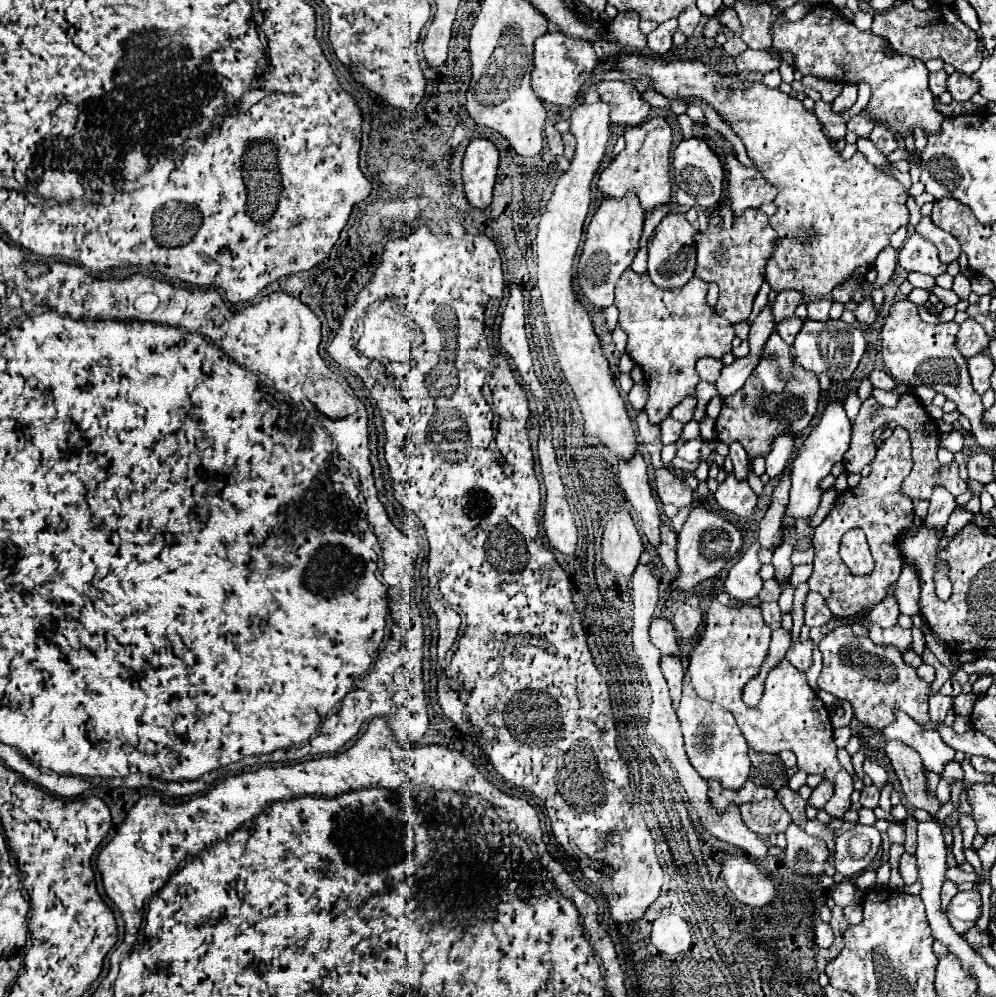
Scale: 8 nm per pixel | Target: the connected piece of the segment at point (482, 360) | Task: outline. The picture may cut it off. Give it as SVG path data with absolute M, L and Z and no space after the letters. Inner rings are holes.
M423 224L423 226L419 226L419 228L417 228L417 230L413 230L413 234L409 234L409 236L405 236L405 238L395 238L395 240L389 240L389 242L387 242L387 244L385 244L385 252L383 252L383 256L381 256L381 260L379 260L379 266L377 266L377 268L375 268L375 272L373 272L373 278L371 278L371 280L369 280L369 284L367 284L367 286L365 286L365 288L363 288L363 290L361 290L361 292L359 292L359 294L357 294L357 298L355 298L355 304L353 304L353 306L349 306L349 308L347 308L347 312L345 312L345 316L343 316L343 320L341 320L341 326L339 326L339 330L337 330L337 334L335 334L335 338L333 338L333 342L331 342L331 344L329 344L329 350L327 350L327 352L329 352L329 356L331 356L331 358L333 358L333 360L335 360L335 362L337 362L337 364L339 364L339 366L343 366L343 368L347 368L347 370L355 370L355 372L357 372L357 374L359 374L359 376L361 376L361 380L363 380L363 384L365 384L365 388L367 388L367 390L369 390L369 392L371 392L371 396L373 396L373 398L375 398L375 402L377 402L377 406L379 406L379 410L381 410L381 418L383 418L383 428L385 428L385 436L387 436L387 442L385 442L385 460L387 460L387 464L389 464L389 472L391 472L391 480L393 480L393 494L395 494L395 500L397 500L397 502L399 502L399 504L401 504L401 506L403 506L403 508L409 508L409 510L411 510L411 512L413 512L413 514L415 514L415 516L417 516L417 518L419 518L419 520L421 520L421 522L423 522L423 526L425 526L425 531L424 531L424 530L423 530L423 532L424 532L424 536L426 536L426 534L425 534L425 532L427 532L427 537L426 537L426 544L427 544L427 545L426 545L426 549L425 549L425 553L424 553L424 554L425 554L425 556L424 556L424 558L425 558L425 557L426 557L426 558L427 558L427 564L428 564L428 554L429 554L429 596L428 596L428 592L426 592L426 591L427 591L427 590L428 590L428 588L427 588L427 587L426 587L426 585L424 585L424 584L427 584L427 578L426 578L426 576L424 576L424 575L426 575L426 571L427 571L427 565L426 565L426 569L425 569L425 572L422 572L422 571L421 571L421 572L419 572L419 571L420 571L420 570L422 570L422 567L421 567L421 566L420 566L420 568L415 568L415 571L417 571L417 572L415 572L415 574L416 574L416 573L417 573L417 574L418 574L418 575L421 575L421 576L422 576L422 577L421 577L421 583L417 583L417 584L418 584L418 585L421 585L421 586L422 586L422 589L420 589L420 588L419 588L419 590L421 590L421 591L414 591L414 592L415 592L415 600L416 600L416 602L417 602L417 606L418 606L418 608L419 608L419 610L420 610L420 614L421 614L421 617L422 617L422 613L421 613L421 611L422 611L422 610L423 610L423 611L424 611L424 610L425 610L425 611L427 611L427 612L428 612L428 613L429 613L429 618L430 618L430 620L435 620L435 618L437 618L437 628L439 628L439 642L437 642L437 654L449 654L449 658L447 658L447 656L443 656L443 660L447 660L447 662L441 662L441 666L437 666L437 700L439 700L439 706L441 706L441 708L443 708L443 712L445 712L445 716L447 716L447 718L449 718L449 720L451 720L451 722L453 722L453 724L455 724L455 726L457 726L457 728L459 728L459 730L461 730L461 732L463 732L463 734L471 734L471 736L475 736L475 738L479 738L479 740L483 740L483 744L481 744L481 747L480 747L480 746L479 746L479 744L478 744L478 743L477 743L477 741L468 741L468 742L465 742L465 741L461 741L461 742L460 742L460 741L458 741L458 743L456 743L456 744L454 744L454 745L452 745L452 744L450 744L450 745L448 745L448 746L444 746L444 747L448 747L448 748L449 748L449 749L451 749L451 750L457 750L457 748L459 748L459 750L457 750L457 751L459 751L459 752L461 752L461 753L462 753L462 754L463 754L463 755L464 755L464 756L465 756L465 758L467 758L467 759L468 759L468 760L469 760L469 761L470 761L470 762L472 762L472 763L473 763L473 764L474 764L474 766L475 766L475 767L476 767L476 768L477 768L477 769L478 769L478 770L479 770L479 772L480 772L480 773L481 773L481 775L482 775L482 776L483 776L483 777L484 777L484 778L485 778L485 779L486 779L486 780L487 780L487 781L488 781L488 782L489 782L489 783L491 783L491 784L493 784L493 786L495 786L495 788L497 788L497 790L499 790L499 789L498 789L498 787L497 787L497 786L496 786L496 785L495 785L495 784L494 784L494 782L496 782L496 781L497 781L497 782L498 782L498 778L499 778L499 776L503 776L503 778L505 778L505 780L507 780L507 782L511 782L511 784L515 784L515 786L519 786L519 788L527 788L527 790L531 790L531 792L533 792L533 794L535 794L535 796L537 796L537 798L541 798L541 802L543 802L543 804L545 804L545 808L547 808L547 814L549 814L549 820L551 820L551 828L553 828L553 836L555 836L555 840L557 840L557 842L559 842L559 844L561 844L561 846L563 846L563 848L565 848L565 852L567 852L567 854L571 854L571 856L573 856L573 858L575 858L575 860L577 860L577 864L579 864L579 868L581 868L581 872L583 872L583 876L585 876L585 878L589 878L589 880L591 880L591 882L593 882L593 884L597 884L597 886L599 886L599 888L601 888L601 890L603 890L603 892L605 892L605 896L607 896L607 902L609 902L609 912L611 912L611 918L613 918L613 920L615 920L615 922L635 922L635 920L637 920L637 918L639 918L639 916L643 916L643 914L645 914L645 910L647 910L647 908L649 908L649 906L651 906L651 904L653 904L653 902L655 902L655 900L657 900L657 898L659 898L659 892L661 892L661 886L663 886L663 880L665 880L665 872L667 872L667 870L665 870L665 868L675 868L675 866L673 866L673 864L685 864L685 874L699 874L699 870L701 870L701 868L705 868L705 860L703 860L703 854L701 854L701 842L699 842L699 834L697 834L697 828L695 828L695 822L693 822L693 818L691 818L691 814L689 814L689 812L687 812L687 796L685 796L685 792L683 792L683 786L681 786L681 784L679 784L679 779L680 779L680 781L681 781L681 778L679 778L679 772L677 772L677 773L678 773L678 776L675 776L675 770L676 770L676 771L677 771L677 770L693 770L693 766L692 766L692 765L691 765L691 763L690 763L690 762L689 762L689 759L688 759L688 757L687 757L687 754L686 754L686 751L685 751L685 752L683 752L683 754L681 754L681 762L679 762L679 764L677 764L677 762L675 762L675 764L672 764L672 765L673 765L673 767L674 767L674 768L671 768L671 762L669 762L669 760L667 760L667 754L663 754L663 752L657 752L657 748L655 748L655 750L651 750L651 752L653 752L653 758L651 758L651 760L647 760L647 758L641 758L641 754L637 754L637 752L635 752L635 750L631 750L631 748L627 748L627 752L620 752L620 754L619 754L619 746L617 746L617 744L615 744L615 742L617 742L617 740L619 740L619 734L617 734L617 726L616 726L616 732L615 732L615 720L613 720L613 714L611 714L611 704L609 704L609 690L607 690L607 684L605 684L605 680L603 680L603 676L601 676L601 674L599 674L599 670L597 670L597 668L595 668L595 664L593 664L593 658L591 658L591 652L589 652L589 646L587 646L587 636L585 636L585 630L583 630L583 626L581 626L581 618L579 618L579 614L577 614L577 610L575 610L575 606L573 606L573 602L571 602L571 584L569 584L569 576L567 576L567 572L565 572L565 570L563 570L563 568L561 568L561 566L559 566L559 562L557 562L557 560L555 560L555 556L553 556L553 554L551 554L551 552L549 552L549 550L547 550L547 546L545 546L545 542L543 542L543 536L541 536L541 528L539 528L539 518L537 518L537 514L539 514L539 506L541 506L541 494L539 494L539 482L537 482L537 476L535 476L535 470L533 470L533 454L532 454L532 451L531 451L531 445L530 445L530 441L529 441L529 436L528 436L528 433L527 433L527 429L526 429L526 424L527 424L527 419L528 419L528 417L529 417L529 406L528 406L528 401L527 401L527 398L525 398L525 392L523 392L523 388L521 388L521 386L519 386L519 384L517 384L517 382L515 382L515 378L513 378L513 372L511 372L511 368L509 368L509 362L507 362L507 358L505 358L505 356L503 356L503 354L501 354L501 352L499 352L499 350L497 350L497 348L495 348L495 346L493 346L493 328L491 328L491 326L493 326L493 320L495 320L495 316L497 316L497 308L499 308L499 302L501 302L501 298L503 298L503 288L505 288L505 284L503 284L503 270L501 270L501 256L499 256L499 252L497 252L497 246L495 246L495 242L493 242L493 240L491 240L491 238L489 238L489 236L487 236L487 234L475 234L475 236L471 236L471 234L469 234L469 232L465 232L465 234L463 234L463 236L461 236L461 238L455 238L455 236L451 236L451 234L435 234L435 232L431 232L431 230L429 230L429 228L427 228L427 226L425 226L425 224ZM483 386L487 386L487 388L489 388L489 394L487 394L487 396L485 396L485 390L483 390ZM490 770L495 770L495 773L496 773L496 778L494 778L494 777L493 777L493 778L490 778L490 775L489 775L489 774L490 774Z

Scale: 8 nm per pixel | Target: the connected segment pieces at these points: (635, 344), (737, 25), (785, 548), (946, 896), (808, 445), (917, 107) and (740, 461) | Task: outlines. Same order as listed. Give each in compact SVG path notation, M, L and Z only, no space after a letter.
M627 268L619 284L615 288L615 306L619 308L619 328L627 334L627 354L635 360L635 364L641 366L647 386L649 386L649 398L645 404L645 412L653 424L659 424L663 418L669 416L671 408L679 404L685 396L695 394L695 386L699 382L699 376L695 372L695 362L703 356L721 358L723 354L731 352L731 340L735 338L735 330L729 320L723 320L715 314L711 306L705 302L707 294L707 282L701 278L691 278L681 288L659 288L649 280L649 274L637 274L631 268Z
M723 8L723 12L721 12L719 20L721 20L727 28L731 28L731 30L735 32L735 36L739 36L739 34L741 34L741 22L739 22L737 12L735 12L733 8Z
M783 540L783 544L779 548L773 550L773 566L775 566L775 578L777 582L783 586L785 580L789 580L791 576L791 562L789 562L789 556L791 556L793 548L791 544L787 544L787 540Z
M945 880L945 882L943 882L943 890L941 890L941 904L943 904L943 910L947 910L947 904L949 904L951 898L959 892L957 888L959 888L959 886L957 886L955 882L951 882L951 880Z
M829 404L825 408L825 414L819 422L819 426L807 436L803 446L799 448L799 454L793 462L791 470L791 494L789 494L789 506L787 506L787 516L793 516L797 520L811 520L811 516L817 512L819 502L821 502L821 480L831 472L831 466L835 462L841 462L851 440L851 424L845 416L843 404Z
M815 4L797 22L777 18L771 26L771 36L773 46L779 52L793 54L795 68L801 74L813 74L831 82L869 84L871 100L865 112L901 138L915 132L915 128L923 128L927 136L937 134L941 132L941 124L949 118L935 108L935 96L927 86L929 70L919 58L893 52L887 40L883 40L883 36L875 36L871 30L857 30L855 24L845 20L831 4Z
M737 442L729 444L729 458L733 460L733 472L735 476L739 476L741 480L747 478L747 452L743 446L739 446Z

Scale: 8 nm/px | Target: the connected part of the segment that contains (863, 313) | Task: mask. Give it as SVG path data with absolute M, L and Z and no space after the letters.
M865 296L861 302L853 302L853 300L847 302L845 304L845 310L853 310L853 314L857 316L857 320L867 322L867 324L871 324L875 320L875 314L877 314L871 296Z

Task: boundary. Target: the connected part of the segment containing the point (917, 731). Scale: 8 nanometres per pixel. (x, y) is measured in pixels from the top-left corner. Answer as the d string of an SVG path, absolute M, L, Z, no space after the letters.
M895 710L895 722L889 724L883 734L889 740L901 740L907 746L915 748L923 760L923 766L931 768L937 774L941 774L943 764L955 756L955 750L941 740L937 730L927 730L901 710Z

